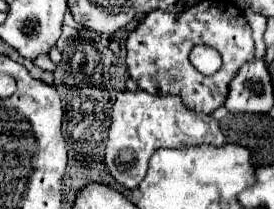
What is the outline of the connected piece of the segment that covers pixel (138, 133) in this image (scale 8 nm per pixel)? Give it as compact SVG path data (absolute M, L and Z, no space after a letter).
M123 90L117 92L115 104L111 108L111 126L107 132L107 148L105 148L105 164L115 176L115 180L125 188L137 188L145 174L149 158L157 148L171 148L171 146L193 146L193 144L213 144L221 146L225 142L225 136L219 128L219 122L205 114L203 120L209 124L209 130L203 138L191 138L187 134L181 134L177 126L177 112L185 108L181 104L181 96L153 96L143 90Z

